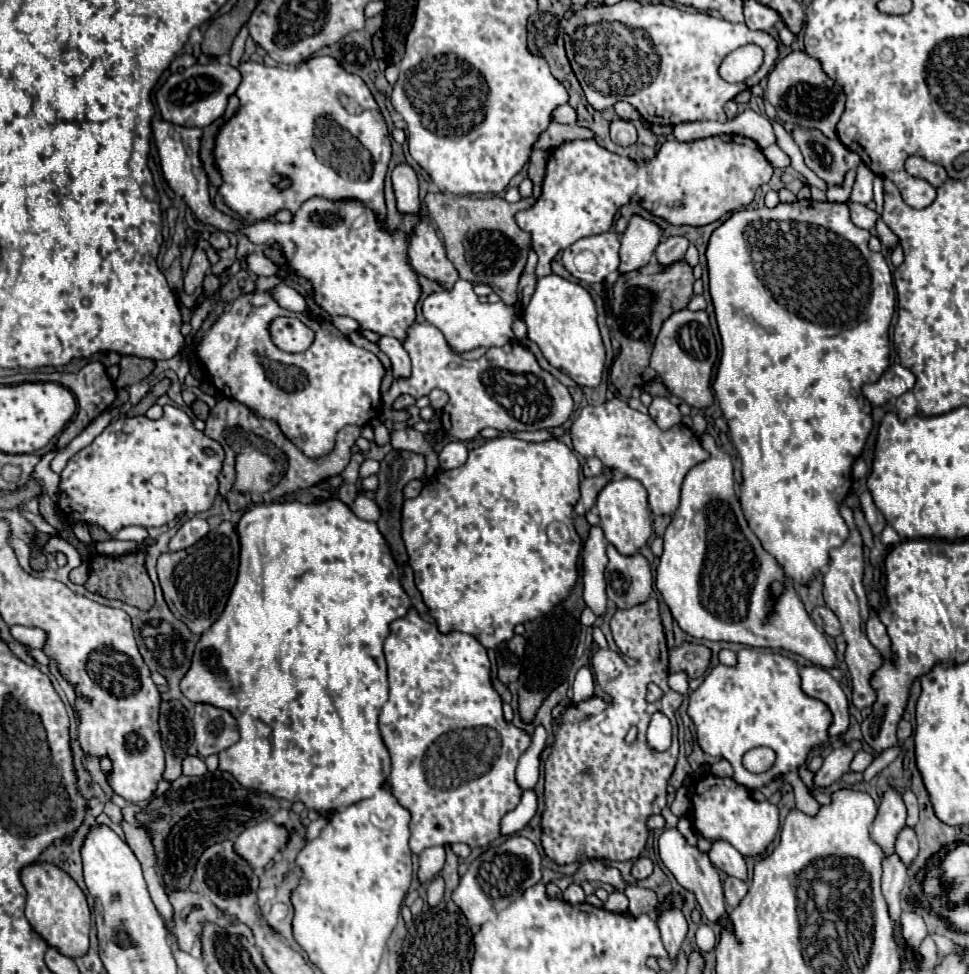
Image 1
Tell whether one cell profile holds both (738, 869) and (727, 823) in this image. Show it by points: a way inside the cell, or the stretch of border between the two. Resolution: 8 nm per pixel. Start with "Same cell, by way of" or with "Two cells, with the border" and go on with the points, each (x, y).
Two cells, with the border (712, 842), (714, 840), (726, 840), (745, 857)

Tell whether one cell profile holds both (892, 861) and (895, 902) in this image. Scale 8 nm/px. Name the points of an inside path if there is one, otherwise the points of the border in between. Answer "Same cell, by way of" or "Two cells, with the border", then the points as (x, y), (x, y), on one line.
Same cell, by way of (899, 873)

